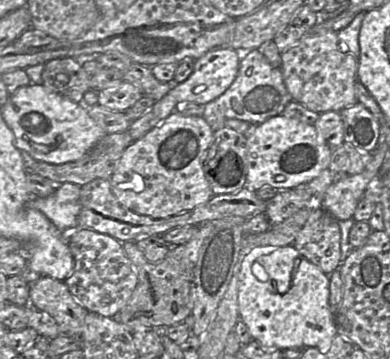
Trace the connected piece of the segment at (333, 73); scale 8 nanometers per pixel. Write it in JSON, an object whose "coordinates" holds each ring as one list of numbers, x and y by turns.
{"coordinates":[[337,32,306,34,298,43,283,54,282,76,285,86,294,101,318,114,348,108,357,102,357,59,345,46,340,46]]}

